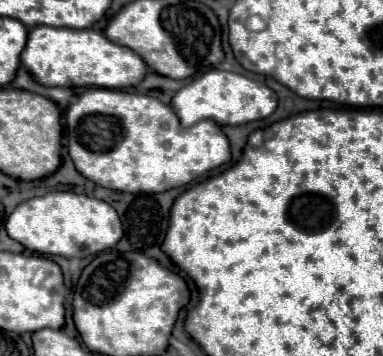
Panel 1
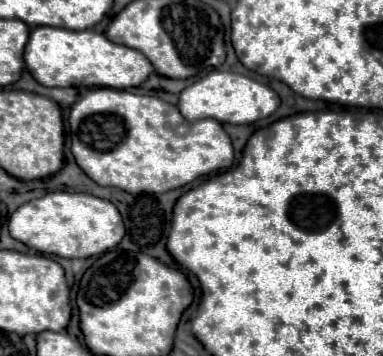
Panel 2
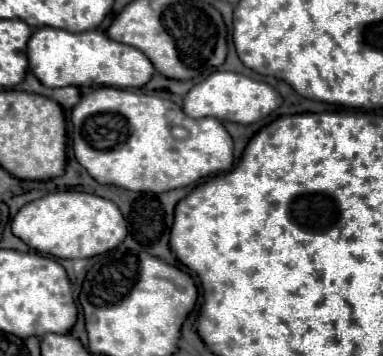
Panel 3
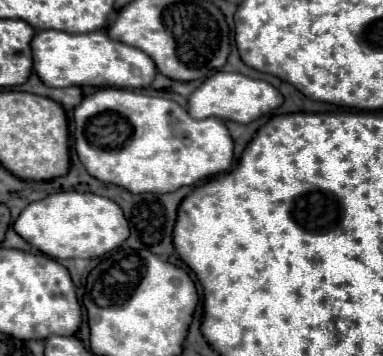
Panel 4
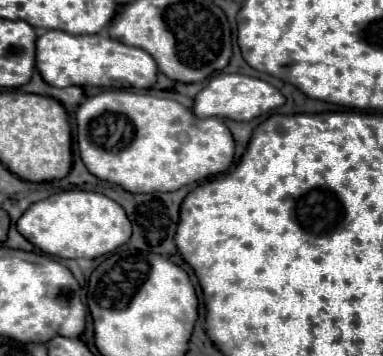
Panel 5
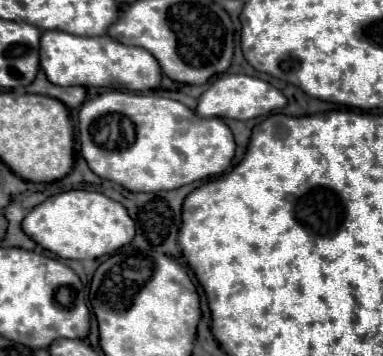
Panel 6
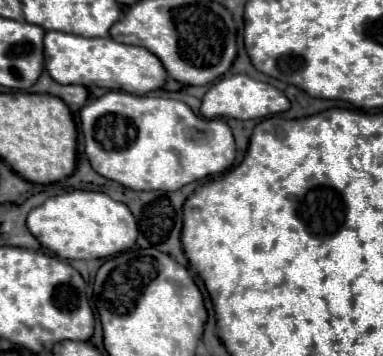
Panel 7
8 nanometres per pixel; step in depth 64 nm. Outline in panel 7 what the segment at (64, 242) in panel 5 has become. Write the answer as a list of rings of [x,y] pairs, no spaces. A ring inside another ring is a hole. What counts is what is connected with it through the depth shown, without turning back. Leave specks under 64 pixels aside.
[[[74,190],[48,198],[28,214],[26,226],[44,248],[66,260],[108,258],[132,248],[138,236],[136,220],[126,204],[112,200],[108,194],[88,190]]]

